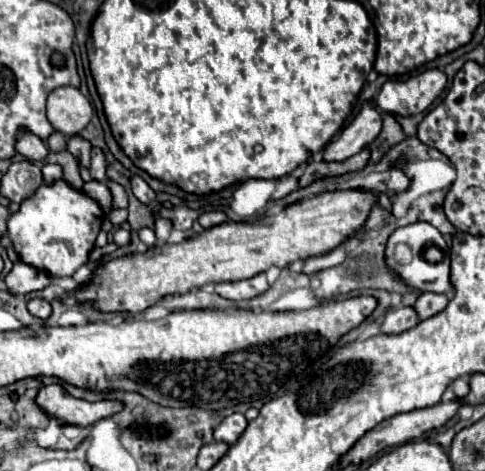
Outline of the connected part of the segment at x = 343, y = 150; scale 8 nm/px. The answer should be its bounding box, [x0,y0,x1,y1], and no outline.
[324,101,382,161]

